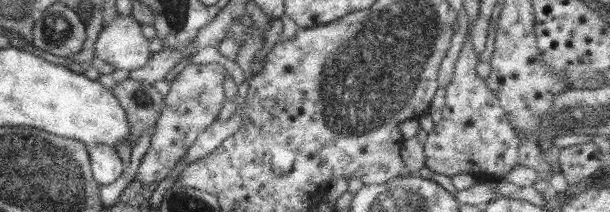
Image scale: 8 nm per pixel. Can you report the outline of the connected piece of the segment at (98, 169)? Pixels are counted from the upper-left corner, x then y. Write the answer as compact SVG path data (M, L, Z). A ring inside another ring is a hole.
M94 145L89 148L91 160L91 176L101 185L111 185L124 172L123 161L117 155L115 147L110 145Z

